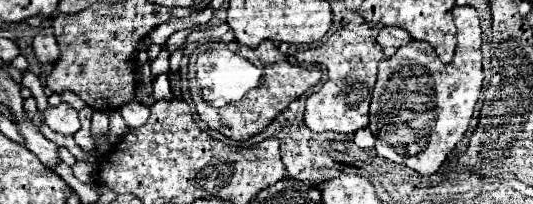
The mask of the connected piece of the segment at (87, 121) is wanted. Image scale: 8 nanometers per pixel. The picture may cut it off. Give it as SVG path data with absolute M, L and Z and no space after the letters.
M89 106L79 112L81 130L75 134L77 146L85 148L85 152L93 152L95 150L95 140L93 140L93 134L91 134L91 114L93 114L93 110Z

